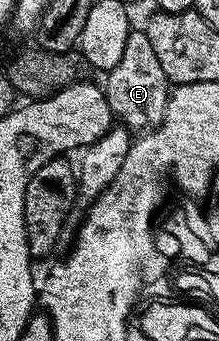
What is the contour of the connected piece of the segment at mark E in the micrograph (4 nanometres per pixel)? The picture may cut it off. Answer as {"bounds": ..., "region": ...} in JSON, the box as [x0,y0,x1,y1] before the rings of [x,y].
{"bounds":[103,30,173,131],"region":[[[132,30],[125,41],[124,54],[117,67],[110,69],[106,77],[107,81],[104,80],[103,83],[106,102],[118,122],[132,131],[152,130],[162,123],[173,86],[161,69],[161,63],[144,30]]]}

